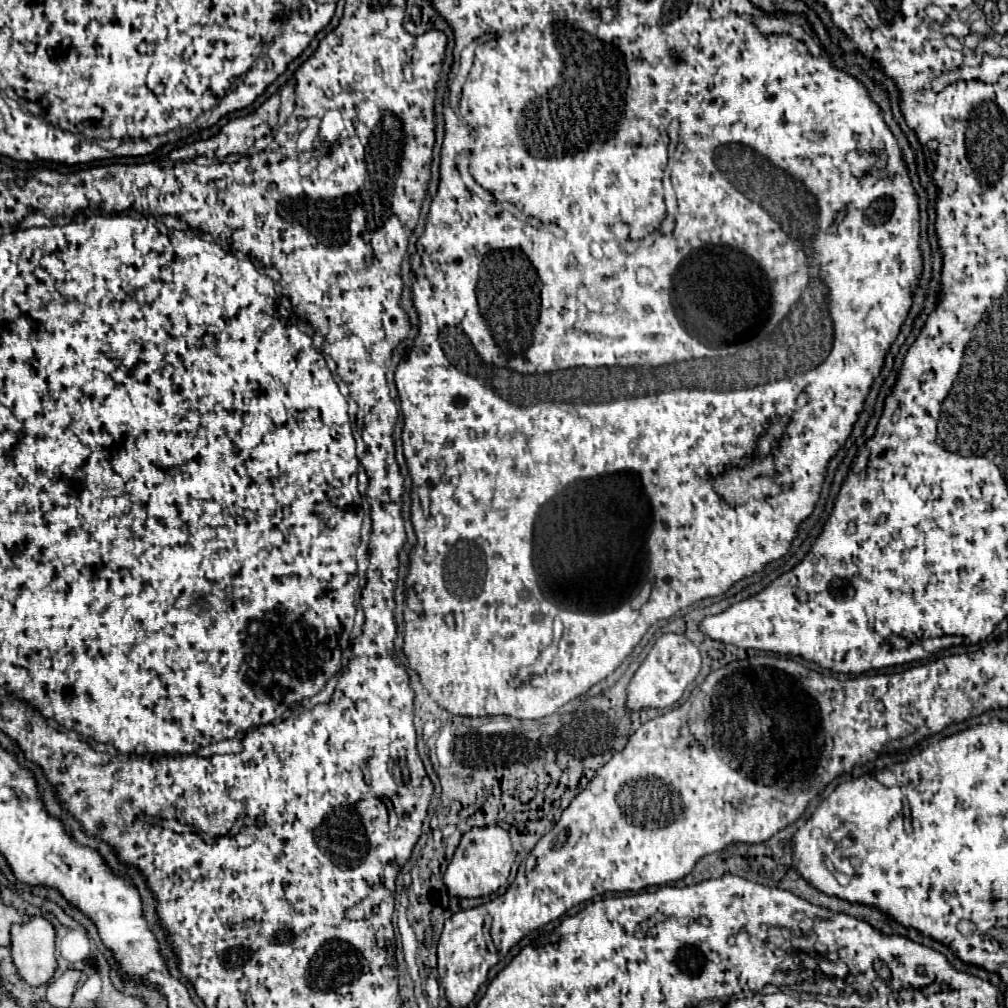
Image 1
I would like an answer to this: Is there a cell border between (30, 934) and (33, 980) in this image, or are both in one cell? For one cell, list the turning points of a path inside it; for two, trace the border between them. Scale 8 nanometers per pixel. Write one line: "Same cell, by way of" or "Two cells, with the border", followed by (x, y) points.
Same cell, by way of (27, 957)

